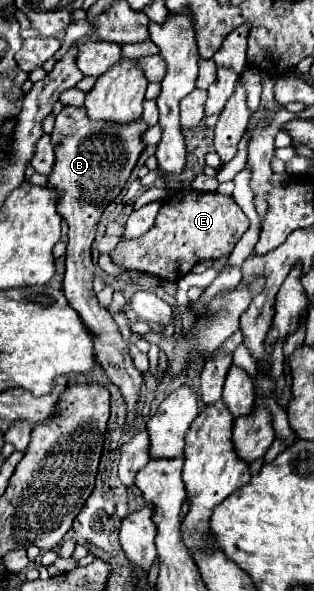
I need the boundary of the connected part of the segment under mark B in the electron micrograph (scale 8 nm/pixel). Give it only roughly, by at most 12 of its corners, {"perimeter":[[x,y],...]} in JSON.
{"perimeter":[[57,115],[49,187],[69,225],[63,293],[131,427],[141,373],[93,293],[91,245],[147,123]]}

